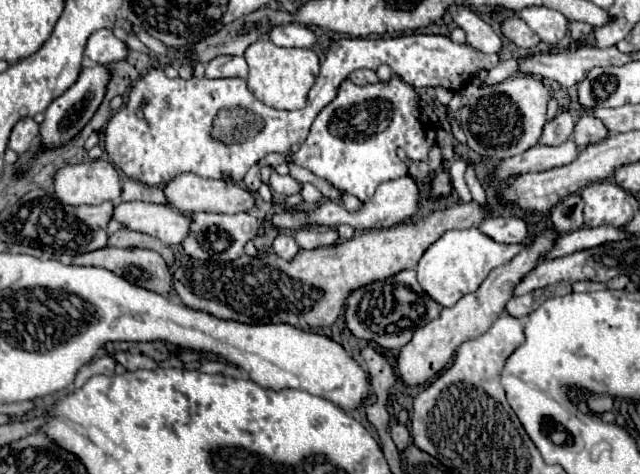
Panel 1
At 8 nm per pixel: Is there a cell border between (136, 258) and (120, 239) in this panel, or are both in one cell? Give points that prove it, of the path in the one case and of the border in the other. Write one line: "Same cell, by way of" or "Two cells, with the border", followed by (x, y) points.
Two cells, with the border (108, 246), (118, 248), (141, 248), (156, 251), (157, 253), (159, 253), (159, 255), (163, 256), (165, 263), (167, 263), (167, 265), (172, 268)

